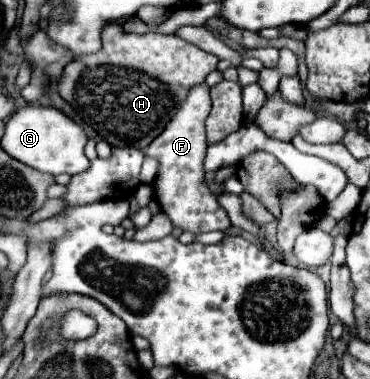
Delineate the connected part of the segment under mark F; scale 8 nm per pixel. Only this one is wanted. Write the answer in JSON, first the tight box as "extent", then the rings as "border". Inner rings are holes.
{"extent":[147,84,231,232],"border":[[[197,84],[189,88],[187,98],[183,100],[177,114],[169,120],[167,128],[147,146],[147,154],[159,160],[159,172],[155,180],[155,198],[165,214],[169,214],[173,226],[179,226],[187,232],[211,232],[225,230],[231,226],[227,212],[219,206],[217,198],[211,190],[201,184],[205,172],[201,170],[201,160],[205,158],[207,142],[205,142],[205,118],[211,110],[209,86]]]}

